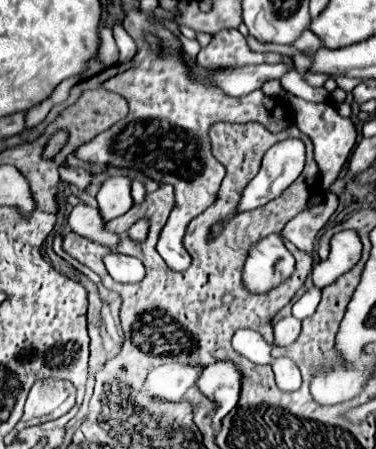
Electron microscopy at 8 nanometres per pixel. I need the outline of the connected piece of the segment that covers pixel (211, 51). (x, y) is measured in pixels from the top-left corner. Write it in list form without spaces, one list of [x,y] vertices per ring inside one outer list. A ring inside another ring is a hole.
[[[226,29],[213,36],[213,40],[201,48],[197,54],[197,62],[211,68],[225,68],[225,66],[245,66],[245,64],[287,64],[291,66],[289,76],[295,74],[293,60],[275,54],[275,52],[253,52],[247,44],[247,38],[238,29]]]

